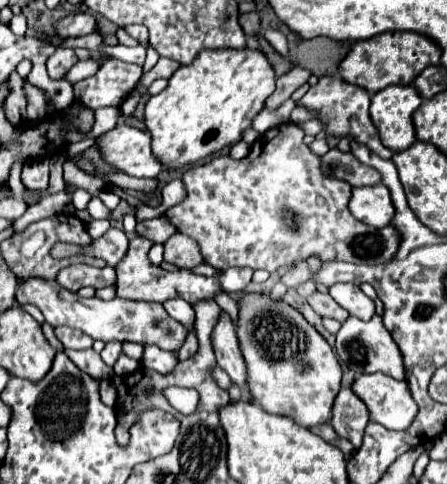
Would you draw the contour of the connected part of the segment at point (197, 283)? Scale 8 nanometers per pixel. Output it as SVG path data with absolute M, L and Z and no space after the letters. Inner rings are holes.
M133 238L131 240L131 250L127 252L127 258L123 258L123 262L119 262L115 266L117 272L117 282L115 282L115 294L117 298L123 300L155 300L155 302L165 302L169 298L183 298L187 302L197 302L197 300L209 300L213 298L221 286L217 276L213 278L205 278L199 276L191 270L175 270L175 272L167 272L155 264L149 262L147 252L153 246L153 242L147 242L147 238Z

